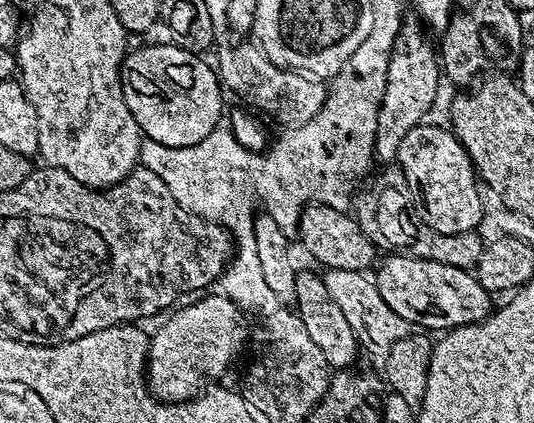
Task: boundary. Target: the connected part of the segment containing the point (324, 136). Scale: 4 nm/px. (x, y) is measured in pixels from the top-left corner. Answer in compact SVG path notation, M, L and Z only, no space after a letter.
M370 50L357 51L350 58L349 69L343 71L340 76L342 84L339 87L329 88L326 104L320 113L316 113L316 117L312 117L312 121L302 123L299 127L289 128L285 132L287 135L275 143L273 140L264 153L249 151L244 145L240 145L229 129L214 130L198 144L188 145L186 148L170 148L158 141L143 138L145 167L156 173L156 177L160 177L164 185L168 185L172 197L176 197L178 204L208 221L220 224L230 232L236 254L222 275L220 291L227 299L237 304L247 316L265 317L280 310L276 289L268 285L268 277L264 277L264 268L260 265L260 257L256 253L254 206L259 203L265 214L270 215L288 233L297 232L302 212L311 203L323 203L337 211L349 212L356 195L356 188L367 178L366 170L369 169L370 162L372 164L375 162L378 117L386 97L390 60L387 52Z

